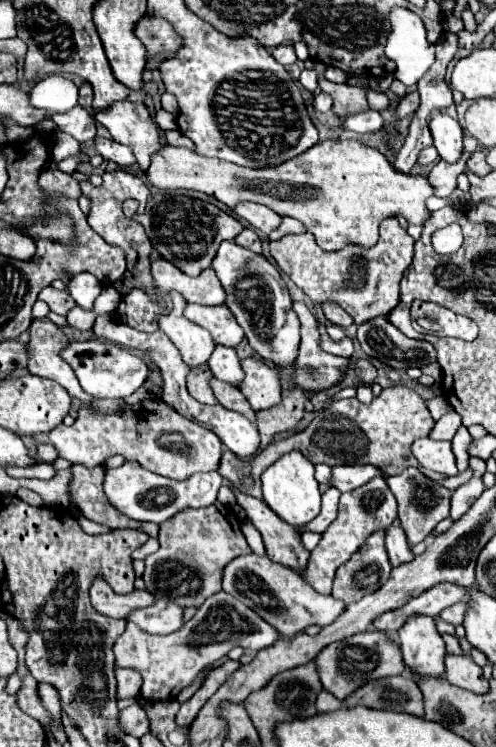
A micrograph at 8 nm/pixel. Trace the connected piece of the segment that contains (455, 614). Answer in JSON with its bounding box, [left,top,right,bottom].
[440,604,466,626]

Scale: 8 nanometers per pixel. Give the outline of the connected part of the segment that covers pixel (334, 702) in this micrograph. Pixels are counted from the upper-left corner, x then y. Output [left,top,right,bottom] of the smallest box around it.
[316,690,342,712]

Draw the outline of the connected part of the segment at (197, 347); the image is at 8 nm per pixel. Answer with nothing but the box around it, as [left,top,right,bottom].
[158,290,214,368]

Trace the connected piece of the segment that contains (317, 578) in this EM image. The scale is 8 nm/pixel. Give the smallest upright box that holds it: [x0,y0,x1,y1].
[302,478,396,594]

